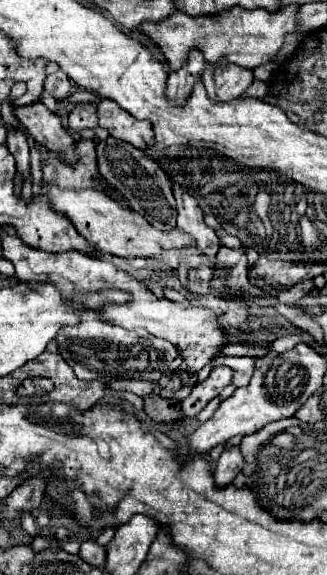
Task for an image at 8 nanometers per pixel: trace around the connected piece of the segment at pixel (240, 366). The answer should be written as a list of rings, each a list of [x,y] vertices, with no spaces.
[[[220,356],[218,364],[224,364],[228,368],[232,368],[234,376],[232,376],[232,384],[234,386],[246,386],[252,378],[252,370],[254,370],[254,358],[232,358],[232,356]]]

